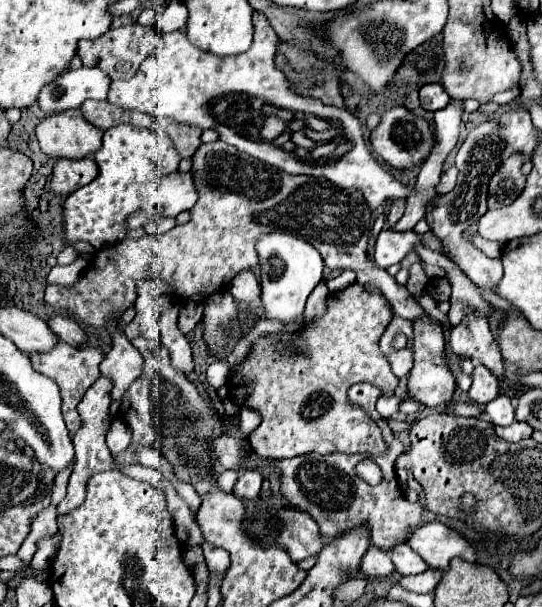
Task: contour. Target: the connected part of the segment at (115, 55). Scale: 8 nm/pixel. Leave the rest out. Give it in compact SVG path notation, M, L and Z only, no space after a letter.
M140 24L132 26L122 26L122 30L108 30L102 38L98 40L82 40L78 44L78 56L82 58L84 66L96 66L104 70L112 80L126 80L132 78L140 66L140 62L154 52L162 44L160 34L156 28L146 28Z

